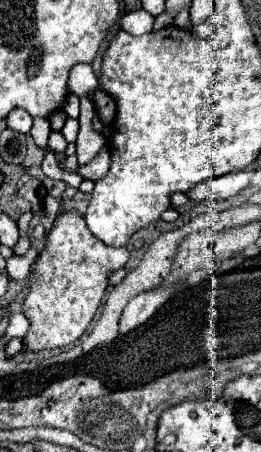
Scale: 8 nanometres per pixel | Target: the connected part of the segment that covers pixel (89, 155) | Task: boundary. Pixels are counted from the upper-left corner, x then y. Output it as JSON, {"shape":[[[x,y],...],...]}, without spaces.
{"shape":[[[79,96],[81,100],[81,116],[79,116],[79,136],[77,136],[77,162],[79,166],[87,166],[99,152],[101,148],[107,144],[105,136],[101,132],[95,132],[91,126],[91,120],[95,116],[93,104],[89,96]]]}

